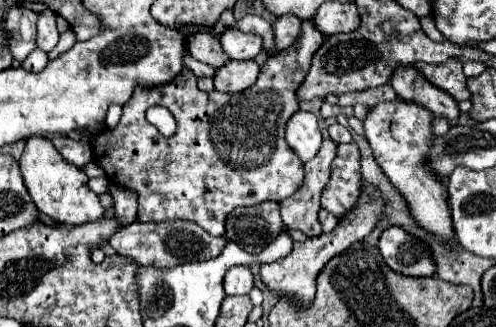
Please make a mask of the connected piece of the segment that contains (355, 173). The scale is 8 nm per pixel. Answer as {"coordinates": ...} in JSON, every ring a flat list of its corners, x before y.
{"coordinates":[[354,142,338,144,336,158,330,166,330,180,322,190,322,208,338,218,344,216,356,206,360,186,362,176,358,146]]}

